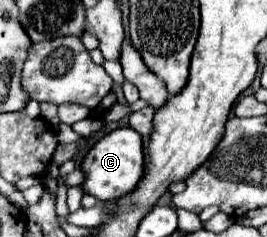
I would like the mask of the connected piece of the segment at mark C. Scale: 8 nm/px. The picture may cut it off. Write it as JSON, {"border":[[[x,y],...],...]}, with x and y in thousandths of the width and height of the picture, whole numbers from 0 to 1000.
{"border":[[[446,536],[393,561],[303,671],[303,722],[318,764],[311,814],[348,823],[371,848],[416,848],[476,823],[536,738],[536,578],[491,536]]]}

